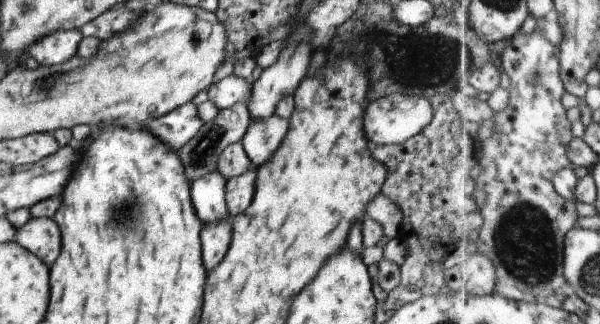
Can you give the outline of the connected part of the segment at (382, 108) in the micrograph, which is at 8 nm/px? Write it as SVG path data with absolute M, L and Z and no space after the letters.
M394 94L367 102L363 116L364 134L371 146L398 145L419 134L432 121L433 109L425 97Z

